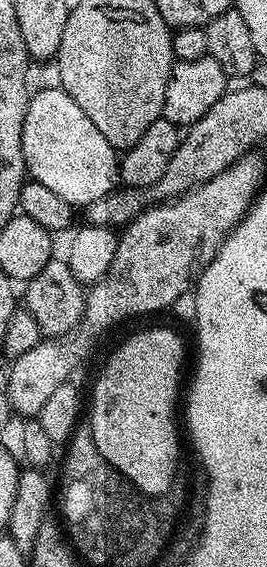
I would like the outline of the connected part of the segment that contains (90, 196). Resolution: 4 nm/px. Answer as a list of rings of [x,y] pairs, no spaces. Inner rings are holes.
[[[58,86],[43,88],[28,99],[21,146],[30,179],[41,182],[41,186],[73,206],[97,202],[97,198],[105,198],[120,183],[117,150],[105,142],[105,134],[93,126],[85,110]]]

